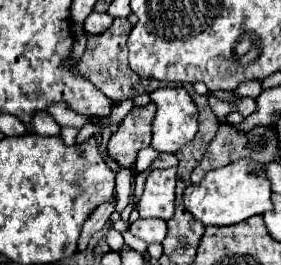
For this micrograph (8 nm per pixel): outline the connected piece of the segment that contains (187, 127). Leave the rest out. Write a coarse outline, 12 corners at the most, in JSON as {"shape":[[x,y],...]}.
{"shape":[[184,87],[150,93],[152,147],[176,153],[198,133]]}

